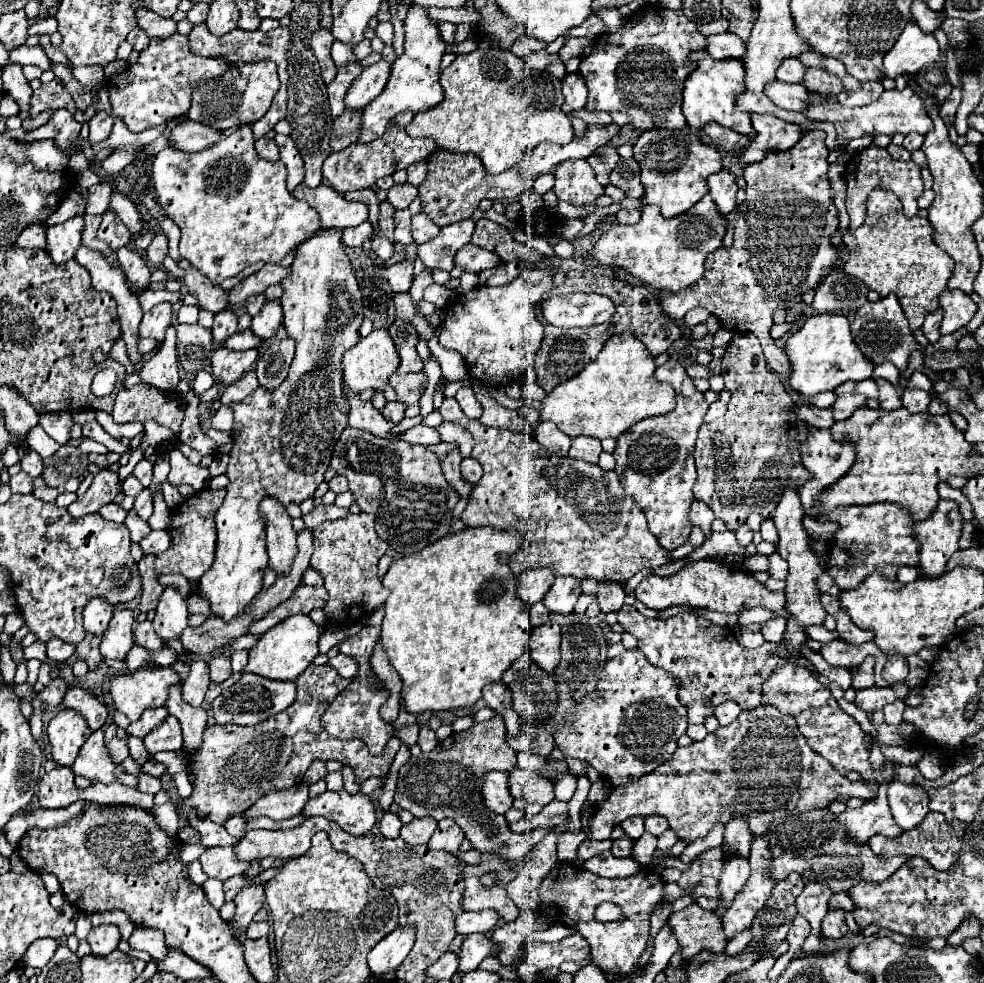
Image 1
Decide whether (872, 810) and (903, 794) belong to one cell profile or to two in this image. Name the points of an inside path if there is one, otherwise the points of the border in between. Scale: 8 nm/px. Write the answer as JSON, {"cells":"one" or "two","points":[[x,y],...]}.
{"cells":"two","points":[[889,783],[887,799],[890,807],[890,814],[893,816],[894,822],[898,825],[898,830],[902,831]]}

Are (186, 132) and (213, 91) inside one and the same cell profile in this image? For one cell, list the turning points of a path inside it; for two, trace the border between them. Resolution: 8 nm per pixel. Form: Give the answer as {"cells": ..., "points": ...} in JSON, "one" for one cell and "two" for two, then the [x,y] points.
{"cells":"two","points":[[186,118],[192,119],[193,121],[198,121],[199,123],[204,123],[205,125],[221,130]]}

